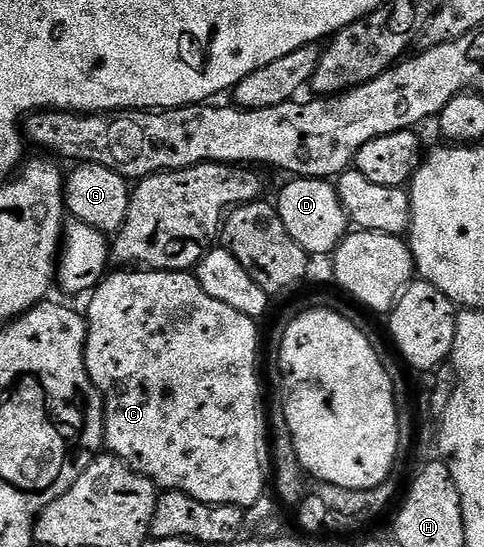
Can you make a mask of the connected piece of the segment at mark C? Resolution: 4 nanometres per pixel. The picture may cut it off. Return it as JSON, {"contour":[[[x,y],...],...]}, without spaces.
{"contour":[[[166,269],[117,272],[121,273],[110,272],[105,280],[96,289],[92,290],[91,296],[88,298],[88,300],[90,299],[89,313],[87,312],[89,334],[87,335],[87,343],[85,344],[85,366],[89,372],[91,383],[95,383],[95,387],[101,392],[101,398],[105,400],[104,448],[112,453],[114,457],[123,459],[123,463],[127,463],[135,472],[142,473],[147,480],[157,486],[158,490],[183,491],[183,495],[191,495],[191,499],[199,499],[199,503],[207,503],[208,505],[234,505],[246,511],[252,510],[252,505],[265,493],[265,481],[267,485],[267,408],[265,409],[264,403],[261,402],[261,373],[257,370],[257,352],[261,349],[261,341],[257,338],[258,322],[252,317],[235,311],[235,307],[227,307],[227,303],[219,303],[219,299],[211,299],[211,295],[207,295],[207,291],[203,291],[203,287],[192,272],[168,273]]]}

